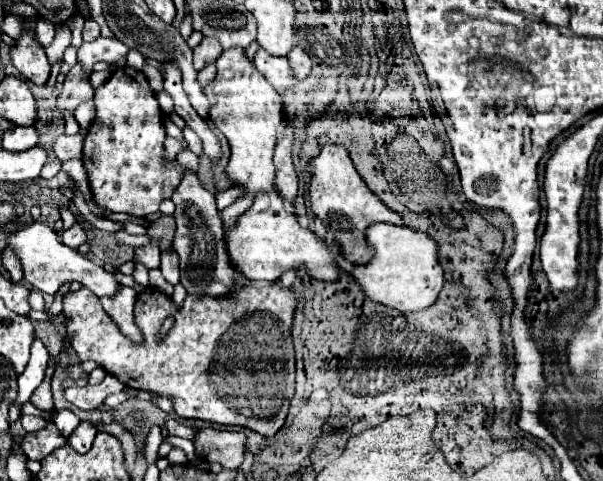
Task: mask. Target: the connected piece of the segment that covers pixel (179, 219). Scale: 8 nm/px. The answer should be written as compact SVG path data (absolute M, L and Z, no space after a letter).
M185 168L181 184L175 188L171 200L175 202L173 248L181 260L181 284L191 294L227 294L227 290L235 286L235 272L223 250L223 222L215 206L215 194L201 186L195 172Z

